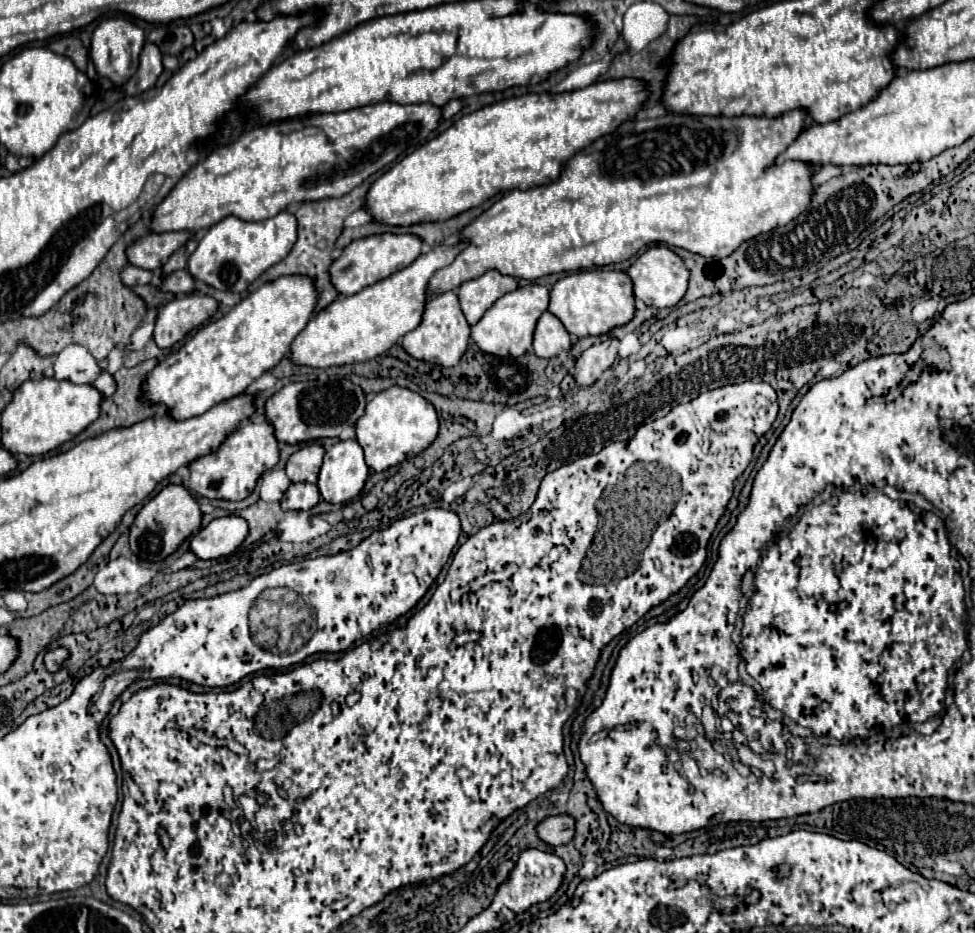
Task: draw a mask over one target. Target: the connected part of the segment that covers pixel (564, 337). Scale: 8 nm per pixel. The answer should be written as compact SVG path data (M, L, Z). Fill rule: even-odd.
M544 312L534 330L534 354L540 358L552 358L562 352L568 352L570 346L570 334L562 326L562 322L554 314Z

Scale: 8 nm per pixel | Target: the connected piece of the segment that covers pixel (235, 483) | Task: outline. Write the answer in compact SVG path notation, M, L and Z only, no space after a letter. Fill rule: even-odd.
M244 422L218 446L218 450L190 462L190 488L204 498L244 500L248 494L252 494L260 474L278 464L278 458L280 452L272 426L268 422Z

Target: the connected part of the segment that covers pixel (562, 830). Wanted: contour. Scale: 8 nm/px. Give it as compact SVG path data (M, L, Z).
M570 816L546 818L538 824L538 836L546 844L566 844L574 836L574 820Z

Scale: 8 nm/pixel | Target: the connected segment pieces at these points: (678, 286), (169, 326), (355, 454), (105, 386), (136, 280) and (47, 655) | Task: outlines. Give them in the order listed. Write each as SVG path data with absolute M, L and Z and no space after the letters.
M652 246L628 268L628 276L634 286L634 296L640 298L646 306L654 308L670 308L680 302L688 286L688 270L682 260L668 246Z
M190 294L170 300L160 308L156 316L156 328L154 328L156 344L160 348L172 348L188 332L200 328L206 320L210 320L216 310L218 304L210 296Z
M356 440L336 442L324 456L318 488L326 502L344 504L360 494L368 478L364 452Z
M102 372L102 374L92 382L92 386L94 386L94 388L96 388L104 398L112 396L114 390L116 390L116 382L114 382L112 374L108 374L108 372Z
M128 264L128 266L122 270L120 278L122 278L122 282L124 282L126 286L134 286L134 284L150 284L152 272L150 272L150 270L140 270L140 268L134 268L134 266Z
M56 646L56 648L50 648L44 652L44 664L46 664L46 670L48 672L58 672L64 662L70 658L70 652L62 646Z

